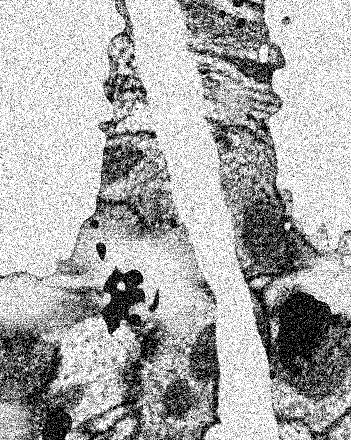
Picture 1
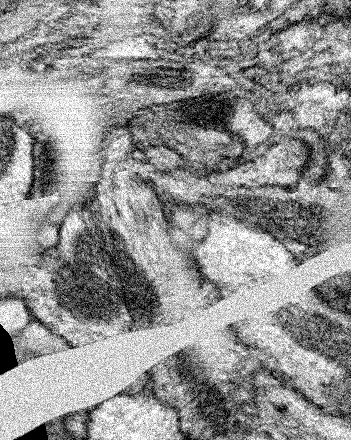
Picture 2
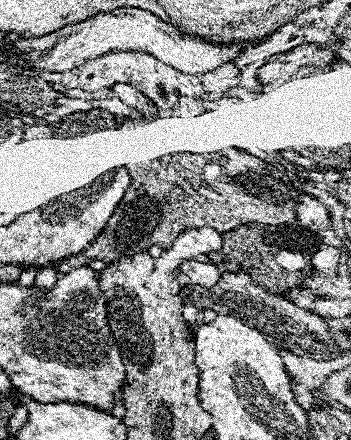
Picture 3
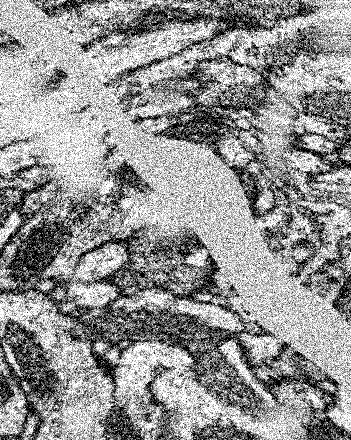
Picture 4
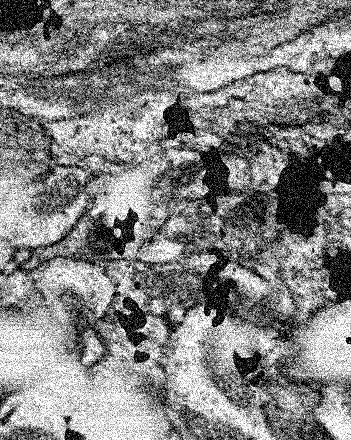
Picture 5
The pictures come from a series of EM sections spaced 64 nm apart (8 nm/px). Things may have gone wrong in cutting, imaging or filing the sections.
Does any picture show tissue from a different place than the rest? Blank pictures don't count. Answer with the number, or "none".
none

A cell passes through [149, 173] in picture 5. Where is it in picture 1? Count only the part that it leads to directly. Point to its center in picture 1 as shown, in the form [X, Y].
[240, 182]

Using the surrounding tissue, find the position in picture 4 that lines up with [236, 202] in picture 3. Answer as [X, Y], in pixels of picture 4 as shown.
[138, 202]

